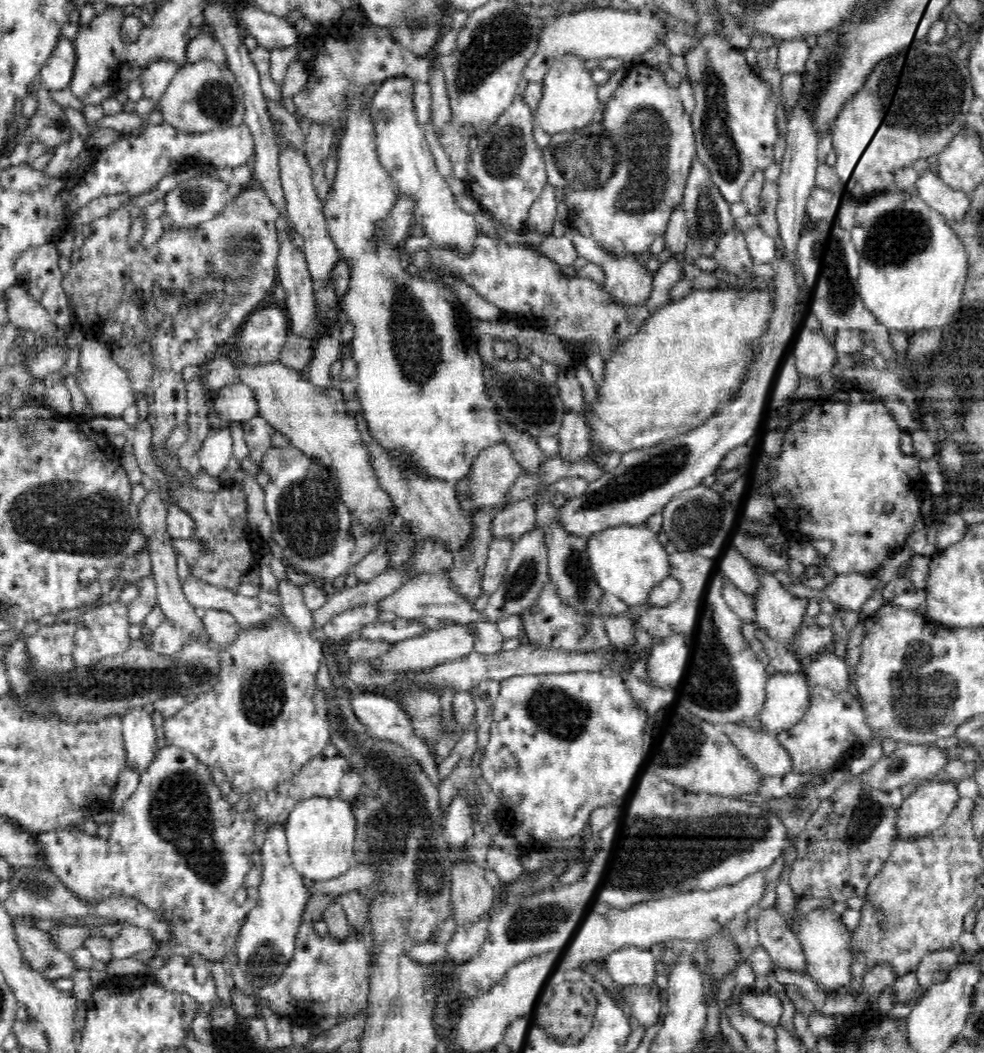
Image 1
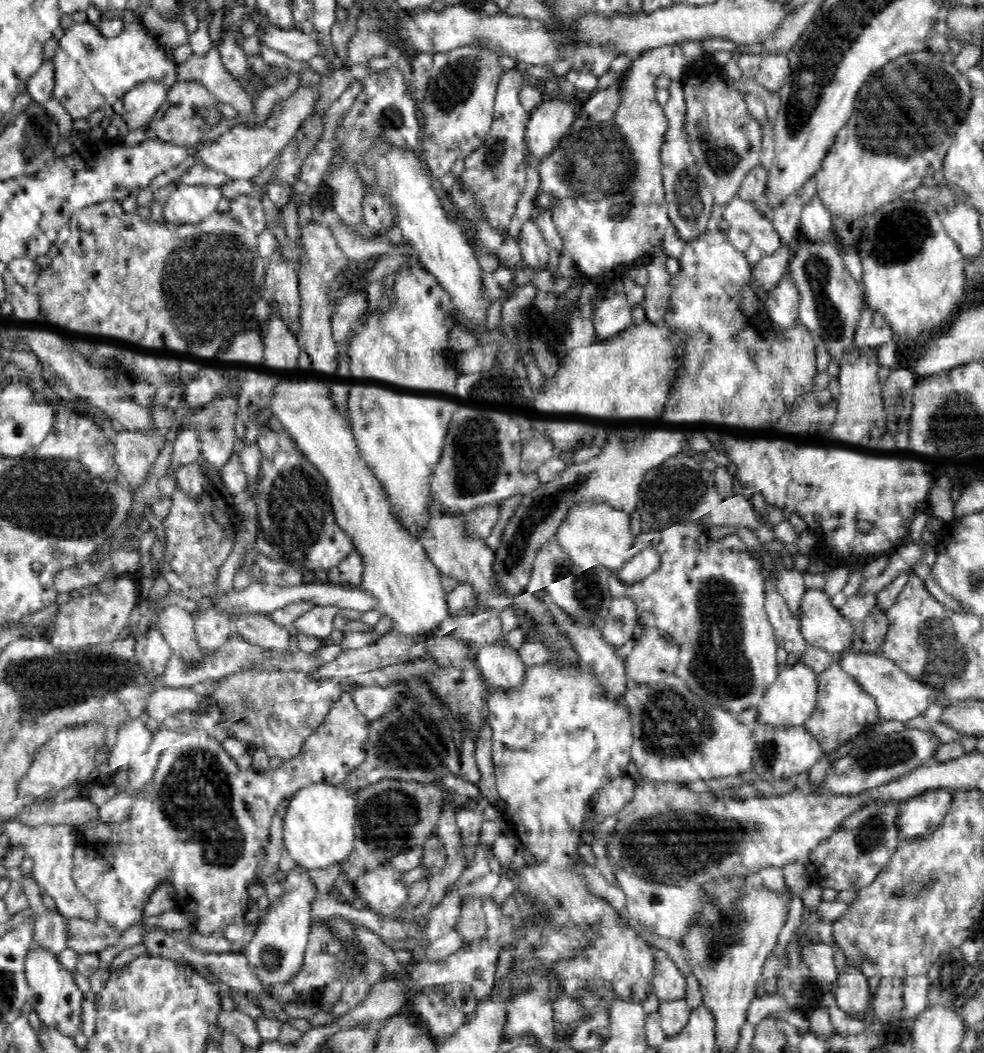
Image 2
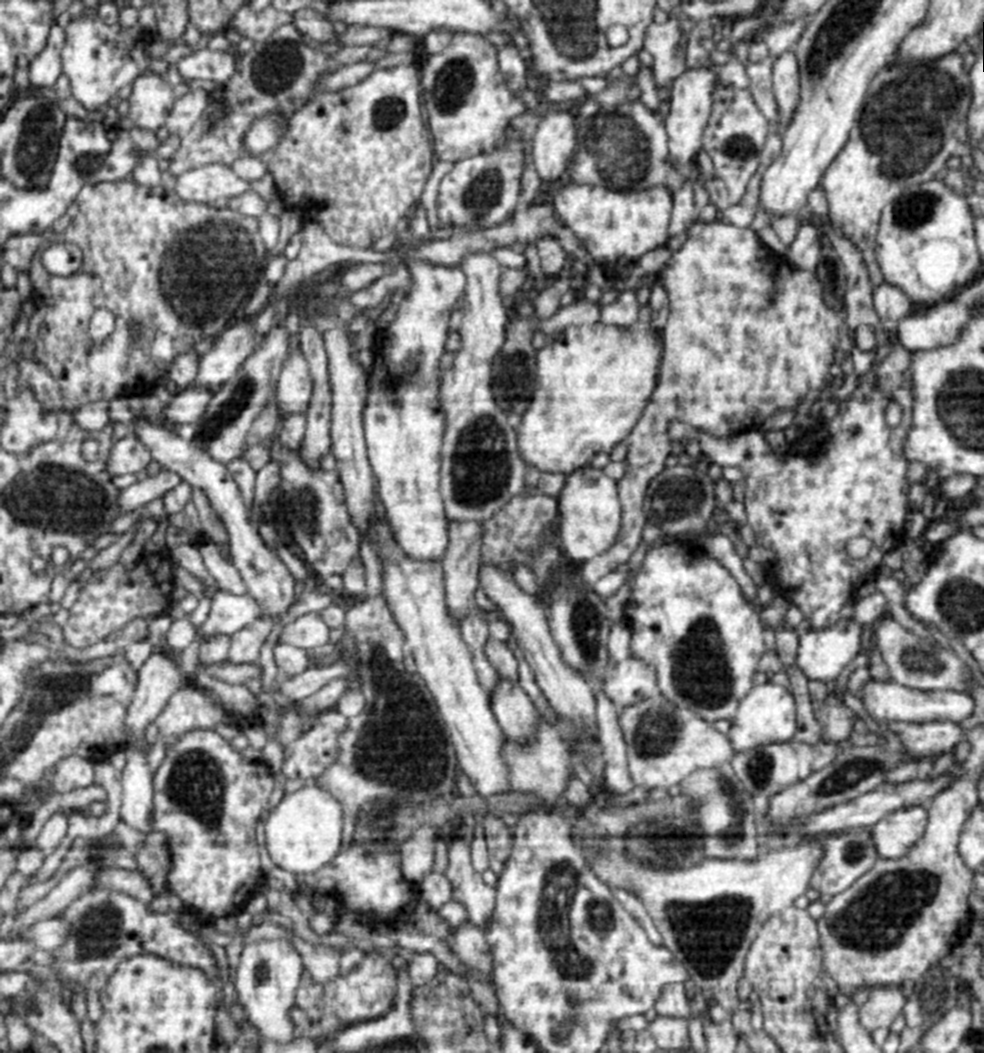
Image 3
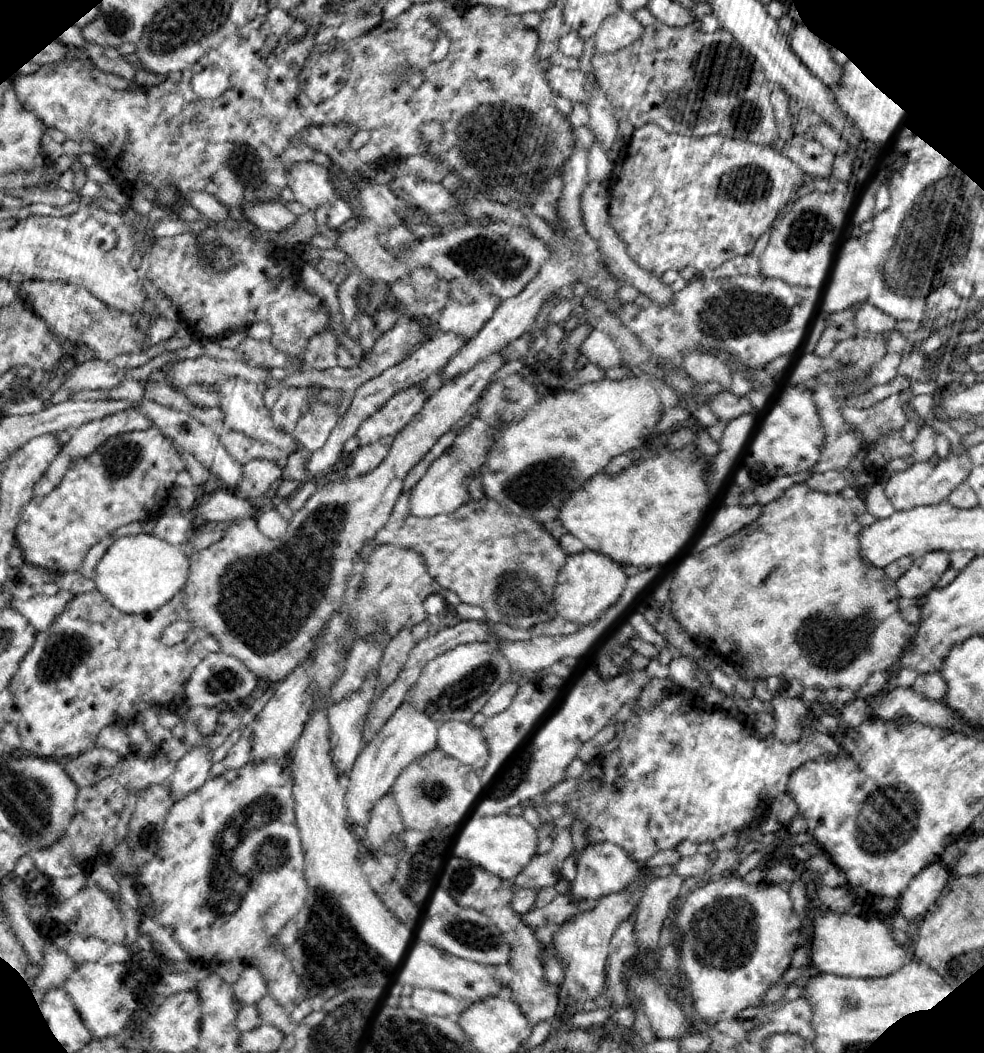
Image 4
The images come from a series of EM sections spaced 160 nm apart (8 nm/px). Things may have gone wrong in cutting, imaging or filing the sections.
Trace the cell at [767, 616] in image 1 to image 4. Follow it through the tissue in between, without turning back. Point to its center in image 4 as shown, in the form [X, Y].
[607, 869]

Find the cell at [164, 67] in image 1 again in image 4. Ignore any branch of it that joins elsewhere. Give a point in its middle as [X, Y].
[585, 11]

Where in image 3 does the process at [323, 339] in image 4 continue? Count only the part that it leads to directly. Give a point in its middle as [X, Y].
[215, 530]

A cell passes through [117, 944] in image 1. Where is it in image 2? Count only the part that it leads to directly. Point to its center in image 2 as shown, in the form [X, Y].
[92, 937]

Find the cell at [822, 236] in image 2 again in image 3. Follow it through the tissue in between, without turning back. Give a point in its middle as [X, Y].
[806, 513]

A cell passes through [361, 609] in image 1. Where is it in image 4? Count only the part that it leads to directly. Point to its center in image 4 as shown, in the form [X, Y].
[241, 405]

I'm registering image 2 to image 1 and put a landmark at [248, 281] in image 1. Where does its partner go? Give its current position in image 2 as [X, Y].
[234, 297]

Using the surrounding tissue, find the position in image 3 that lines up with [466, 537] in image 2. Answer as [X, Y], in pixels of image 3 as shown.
[474, 542]

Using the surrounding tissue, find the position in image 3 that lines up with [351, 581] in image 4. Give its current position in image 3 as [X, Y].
[438, 672]

